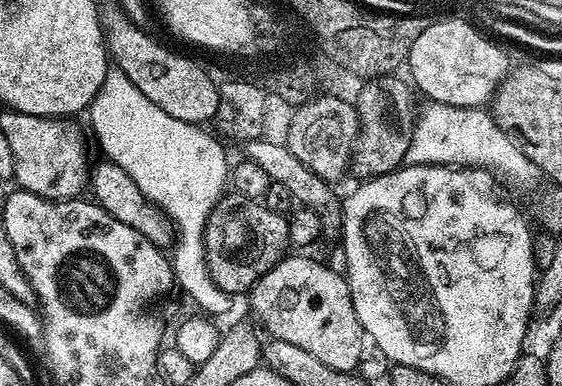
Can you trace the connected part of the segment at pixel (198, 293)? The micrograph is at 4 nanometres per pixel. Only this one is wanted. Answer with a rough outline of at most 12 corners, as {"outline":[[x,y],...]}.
{"outline":[[107,69],[90,126],[177,231],[177,289],[228,313],[206,222],[228,190],[226,150]]}

